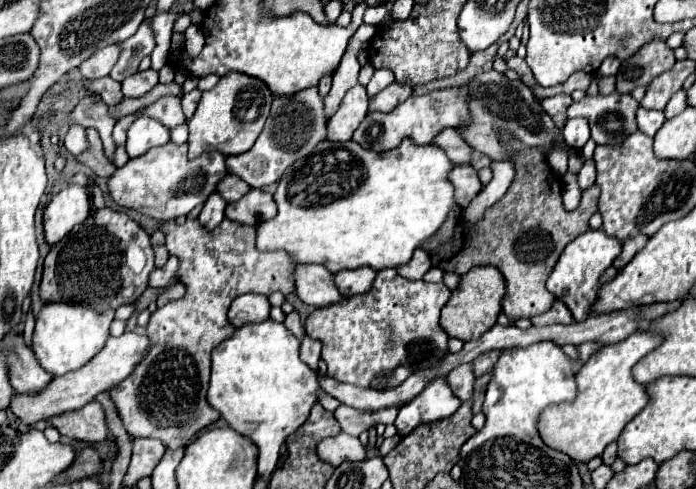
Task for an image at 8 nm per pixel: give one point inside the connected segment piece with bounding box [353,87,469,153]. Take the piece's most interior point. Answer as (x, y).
(420, 118)

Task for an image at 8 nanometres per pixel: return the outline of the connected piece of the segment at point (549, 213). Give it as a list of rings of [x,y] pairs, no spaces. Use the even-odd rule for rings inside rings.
[[[501,133],[501,141],[513,149],[511,163],[515,165],[515,179],[507,193],[491,205],[477,223],[467,223],[459,217],[455,233],[451,237],[451,255],[449,241],[437,251],[431,251],[429,257],[433,267],[439,267],[443,273],[463,275],[467,269],[477,265],[493,265],[505,277],[505,297],[503,307],[509,321],[519,317],[533,317],[545,313],[555,297],[545,289],[545,281],[551,275],[559,255],[565,245],[589,229],[589,219],[597,211],[599,185],[591,185],[581,193],[581,203],[573,211],[565,211],[561,201],[561,175],[557,175],[541,157],[541,149],[521,149],[509,133]]]

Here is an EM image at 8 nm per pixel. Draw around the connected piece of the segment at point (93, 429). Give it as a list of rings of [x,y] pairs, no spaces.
[[[91,401],[89,405],[83,405],[79,411],[69,411],[57,417],[51,417],[49,423],[65,437],[97,443],[107,437],[107,425],[103,409],[97,401]]]

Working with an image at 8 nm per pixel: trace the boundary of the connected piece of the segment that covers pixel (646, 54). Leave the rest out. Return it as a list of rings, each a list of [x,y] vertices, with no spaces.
[[[661,39],[643,45],[633,57],[621,63],[617,71],[617,93],[631,93],[635,87],[647,87],[653,77],[669,71],[675,65],[673,49]]]

